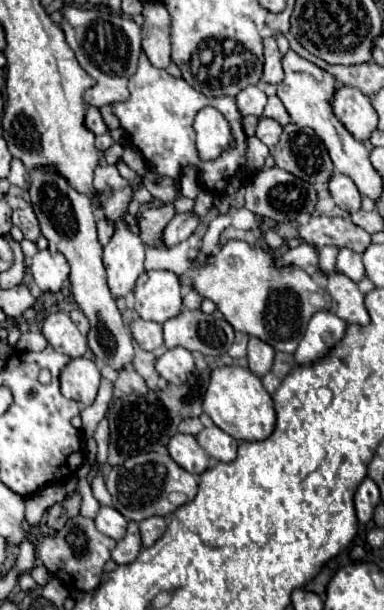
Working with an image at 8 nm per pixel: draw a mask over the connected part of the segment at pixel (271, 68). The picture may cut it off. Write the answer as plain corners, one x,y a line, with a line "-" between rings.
274,37
264,39
264,57
266,57
266,63
264,63
262,81
272,83
272,85
280,83
284,79
284,69
282,69
282,55
278,51

